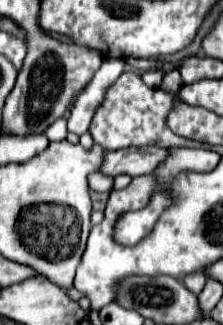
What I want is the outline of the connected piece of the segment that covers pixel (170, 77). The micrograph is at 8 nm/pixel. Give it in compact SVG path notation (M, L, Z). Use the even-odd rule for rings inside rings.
M173 70L173 72L165 74L165 78L163 78L163 84L161 84L161 88L173 94L173 92L177 92L177 90L179 90L179 86L181 86L181 84L183 84L183 82L181 82L181 74L179 74L177 70Z

